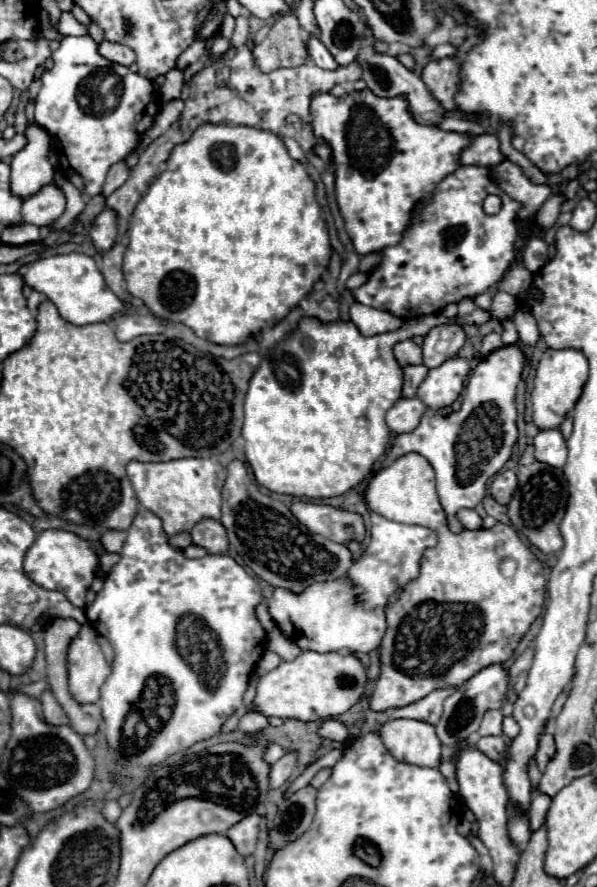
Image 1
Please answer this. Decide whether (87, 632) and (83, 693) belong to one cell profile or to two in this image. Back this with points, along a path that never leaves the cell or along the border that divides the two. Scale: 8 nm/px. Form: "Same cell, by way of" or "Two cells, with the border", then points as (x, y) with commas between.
Same cell, by way of (87, 663)

